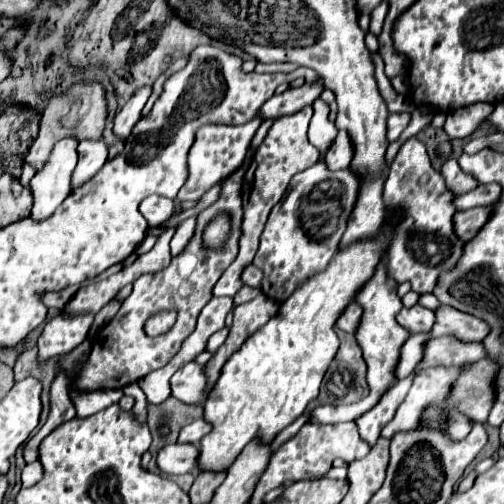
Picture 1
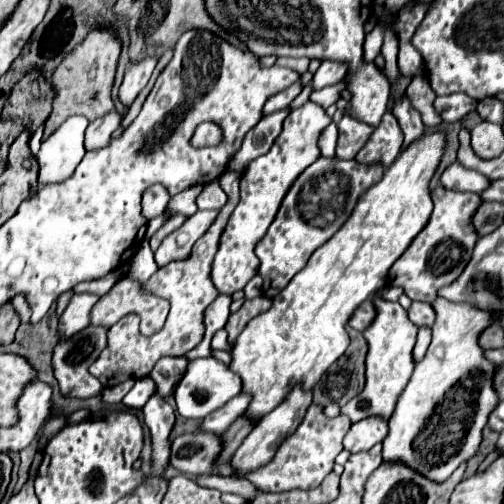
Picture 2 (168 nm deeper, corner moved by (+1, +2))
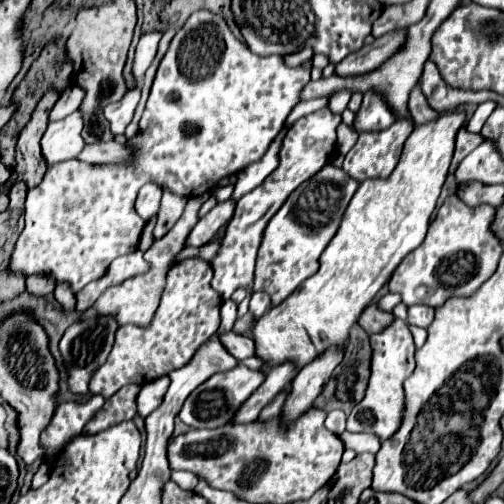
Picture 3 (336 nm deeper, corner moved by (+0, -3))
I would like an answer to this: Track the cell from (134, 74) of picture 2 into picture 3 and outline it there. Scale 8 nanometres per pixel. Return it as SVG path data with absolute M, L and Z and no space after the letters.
M149 32L149 34L143 34L139 44L137 44L137 50L135 50L135 60L133 60L133 76L135 80L143 80L147 68L151 66L155 54L157 54L157 44L161 40L161 32Z

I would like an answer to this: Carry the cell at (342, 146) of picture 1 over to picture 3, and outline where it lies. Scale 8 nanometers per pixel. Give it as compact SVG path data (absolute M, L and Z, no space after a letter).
M365 94L363 104L361 104L359 112L355 114L351 128L357 134L381 132L393 122L395 122L395 118L393 118L393 114L389 114L389 106L385 106L385 102L381 102L381 98L377 98L377 94Z

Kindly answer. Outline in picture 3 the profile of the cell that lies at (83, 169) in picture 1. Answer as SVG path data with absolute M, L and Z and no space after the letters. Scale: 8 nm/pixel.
M133 88L119 102L113 102L113 104L105 106L103 112L105 112L105 118L111 124L111 134L113 136L119 136L119 134L125 132L127 124L133 118L133 112L135 112L135 106L139 102L139 96L141 96L141 90Z

